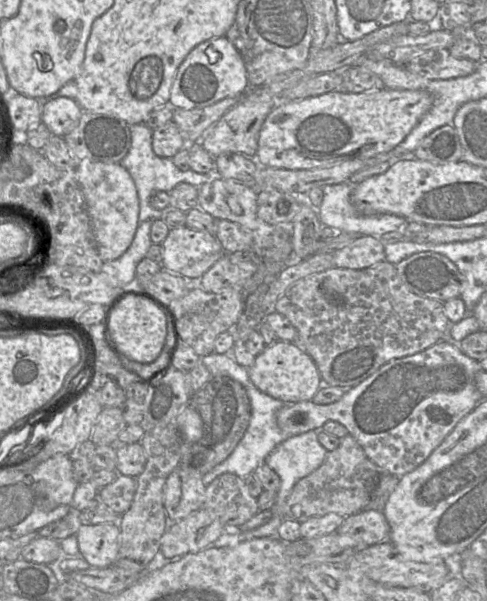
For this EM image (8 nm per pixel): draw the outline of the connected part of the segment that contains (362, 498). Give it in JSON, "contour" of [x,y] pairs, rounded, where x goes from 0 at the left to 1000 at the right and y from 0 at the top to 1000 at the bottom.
{"contour":[[[723,724],[698,729],[700,737],[688,749],[671,750],[659,775],[637,790],[614,799],[598,822],[579,840],[567,840],[544,850],[534,850],[499,872],[489,884],[509,885],[548,872],[571,859],[581,867],[622,869],[639,860],[659,860],[676,854],[694,855],[706,862],[733,855],[762,837],[768,817],[778,805],[784,784],[749,755],[745,745]]]}

